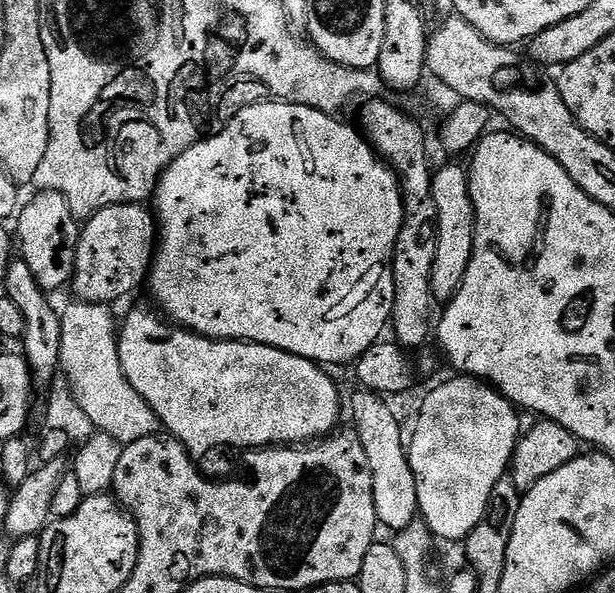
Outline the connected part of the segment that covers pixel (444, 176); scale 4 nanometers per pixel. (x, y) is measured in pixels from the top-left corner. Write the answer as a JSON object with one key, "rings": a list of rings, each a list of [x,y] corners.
{"rings":[[[443,165],[431,179],[433,203],[437,203],[437,255],[433,259],[433,295],[436,302],[446,303],[454,297],[465,279],[475,238],[475,208],[469,195],[468,170],[459,165]]]}

